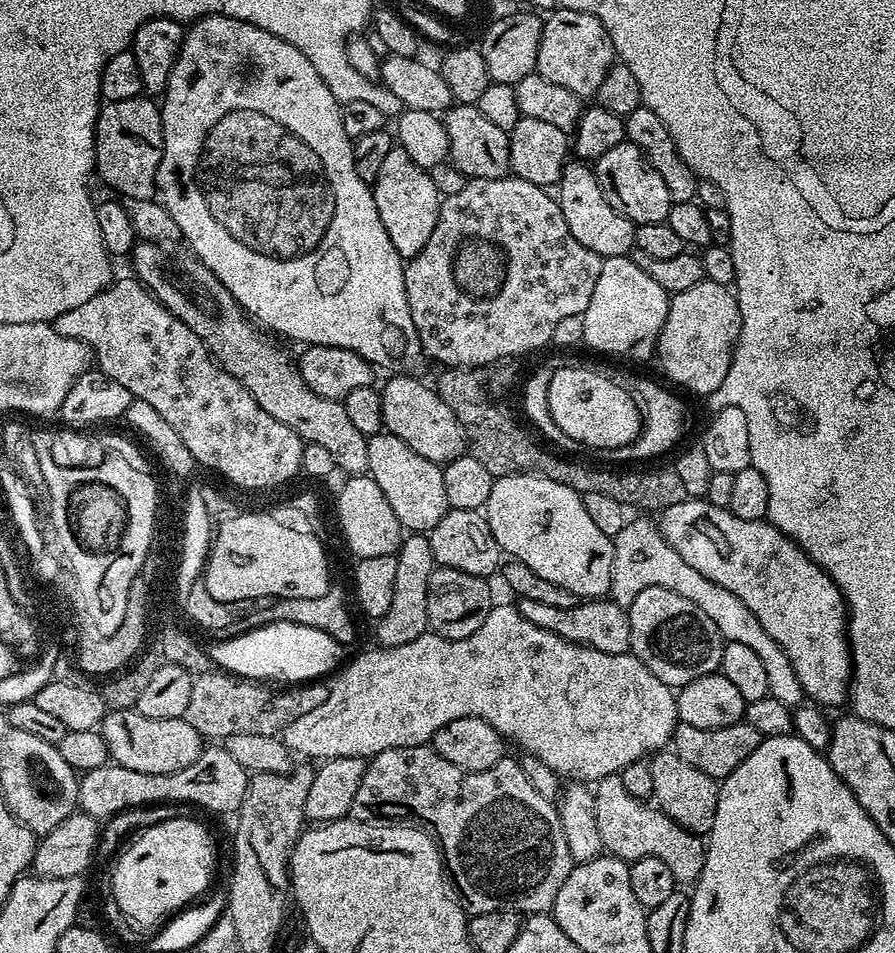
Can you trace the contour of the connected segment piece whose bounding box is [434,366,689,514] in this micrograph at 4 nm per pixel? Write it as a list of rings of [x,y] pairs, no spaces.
[[[500,366],[445,367],[441,371],[444,373],[434,381],[436,393],[442,398],[442,402],[446,402],[446,406],[450,406],[450,410],[454,410],[454,418],[458,418],[462,426],[467,451],[474,458],[478,458],[478,462],[482,462],[486,470],[490,470],[492,477],[526,475],[550,478],[554,482],[562,482],[562,486],[570,486],[570,490],[581,494],[606,494],[629,509],[645,508],[648,511],[645,513],[648,514],[659,513],[689,499],[686,489],[682,487],[682,481],[678,479],[675,467],[652,468],[649,472],[607,472],[604,468],[579,464],[576,458],[565,458],[547,447],[539,448],[536,445],[537,437],[519,419],[516,421],[512,417],[512,412],[504,405],[499,390],[492,385],[492,380],[503,378],[502,369]]]

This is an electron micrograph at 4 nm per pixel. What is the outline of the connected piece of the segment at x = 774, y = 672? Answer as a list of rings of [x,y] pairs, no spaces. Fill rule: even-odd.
[[[698,570],[690,571],[690,574],[694,580],[692,586],[694,586],[694,600],[698,610],[702,610],[702,614],[706,614],[706,618],[710,618],[710,622],[714,622],[714,626],[718,626],[725,641],[743,640],[746,646],[750,646],[750,650],[754,650],[754,654],[758,654],[762,658],[766,669],[766,679],[770,681],[768,695],[778,698],[778,702],[789,706],[799,705],[802,700],[800,684],[795,680],[796,675],[792,669],[792,663],[779,648],[778,642],[774,642],[774,638],[770,638],[770,634],[766,634],[766,630],[762,630],[758,618],[754,618],[754,614],[750,614],[750,610],[746,610],[746,606],[742,606],[740,599],[734,594],[730,594],[730,590],[710,582],[702,574],[698,574]]]

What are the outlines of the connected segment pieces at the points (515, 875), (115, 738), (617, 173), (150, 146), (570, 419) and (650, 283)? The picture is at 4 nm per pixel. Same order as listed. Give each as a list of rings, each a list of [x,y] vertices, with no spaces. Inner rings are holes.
[[[428,744],[382,750],[365,763],[362,782],[358,782],[358,794],[354,794],[350,816],[353,820],[368,820],[371,817],[376,822],[399,822],[401,825],[418,828],[421,832],[427,832],[435,837],[438,841],[447,879],[450,881],[450,891],[468,916],[477,916],[487,912],[547,913],[552,907],[554,898],[558,898],[558,890],[562,890],[562,882],[566,882],[570,870],[574,867],[570,858],[570,850],[566,847],[566,834],[562,834],[562,822],[557,805],[553,801],[542,798],[542,794],[538,794],[538,790],[534,790],[534,786],[527,780],[526,774],[522,774],[522,766],[519,759],[516,758],[499,760],[490,770],[467,772],[454,766],[454,762],[446,762],[446,758],[442,758],[442,754],[438,754]]]
[[[117,708],[105,715],[98,731],[106,742],[109,757],[115,763],[126,766],[126,770],[142,770],[142,774],[174,774],[190,766],[190,762],[197,760],[202,751],[202,737],[198,730],[194,730],[194,726],[183,718],[146,718],[133,709]]]
[[[627,142],[612,146],[594,161],[598,186],[602,186],[602,194],[606,194],[606,202],[618,210],[626,219],[637,226],[642,224],[663,224],[672,209],[670,190],[666,190],[666,182],[662,182],[662,174],[654,170],[648,156],[636,144]]]
[[[141,94],[126,98],[126,102],[107,102],[101,107],[96,119],[96,167],[97,177],[101,176],[121,197],[153,199],[157,195],[156,175],[162,158],[162,118],[160,104],[155,99]]]
[[[556,368],[550,378],[550,414],[574,442],[585,449],[611,450],[631,444],[640,433],[642,417],[635,395],[616,380],[592,368]]]
[[[631,255],[606,256],[598,282],[594,286],[590,306],[584,311],[585,345],[591,344],[596,352],[617,352],[632,360],[653,359],[658,348],[660,331],[668,313],[670,294],[633,262]]]

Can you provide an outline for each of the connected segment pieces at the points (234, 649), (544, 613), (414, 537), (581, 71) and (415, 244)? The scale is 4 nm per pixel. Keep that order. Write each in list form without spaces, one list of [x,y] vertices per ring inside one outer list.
[[[304,622],[266,624],[247,629],[243,631],[246,632],[244,634],[237,633],[238,636],[219,639],[222,641],[214,645],[210,644],[208,649],[213,665],[251,680],[297,684],[321,679],[324,677],[322,675],[337,669],[345,659],[345,647],[316,627]]]
[[[588,598],[576,603],[573,608],[559,608],[546,606],[543,602],[520,600],[518,607],[526,619],[534,622],[534,626],[540,626],[542,630],[558,634],[575,644],[602,650],[602,654],[622,654],[632,647],[628,610],[611,598]]]
[[[408,534],[403,537],[399,551],[395,554],[398,571],[394,578],[394,599],[390,602],[390,610],[375,625],[376,636],[385,648],[393,648],[406,642],[414,642],[423,632],[429,631],[426,614],[426,594],[430,586],[430,574],[437,567],[432,557],[427,535]]]
[[[557,7],[547,13],[536,63],[536,71],[542,78],[546,78],[546,82],[554,82],[554,86],[562,86],[575,96],[592,98],[595,97],[598,86],[602,86],[602,78],[606,78],[613,63],[610,34],[606,34],[598,18],[579,8]]]
[[[393,146],[370,187],[382,218],[382,226],[386,226],[390,242],[394,242],[394,250],[398,250],[398,254],[405,258],[417,256],[426,242],[430,242],[430,234],[434,234],[440,213],[442,197],[434,186],[431,171],[418,166],[402,147]]]

